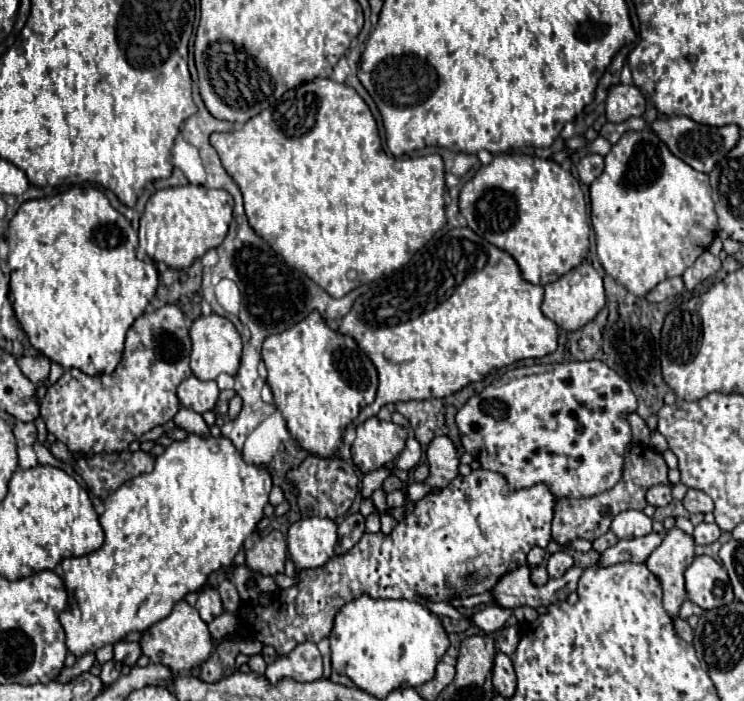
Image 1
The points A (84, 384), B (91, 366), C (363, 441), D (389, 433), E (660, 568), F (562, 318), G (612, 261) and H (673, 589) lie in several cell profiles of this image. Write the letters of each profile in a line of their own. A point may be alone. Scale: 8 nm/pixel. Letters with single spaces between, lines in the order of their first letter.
A
B
C D
E H
F
G

